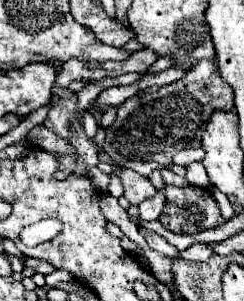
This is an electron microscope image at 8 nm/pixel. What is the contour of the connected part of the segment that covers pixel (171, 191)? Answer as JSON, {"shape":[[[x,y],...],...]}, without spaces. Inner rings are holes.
{"shape":[[[165,186],[165,208],[159,222],[175,234],[195,234],[217,228],[225,222],[221,210],[207,188]]]}

